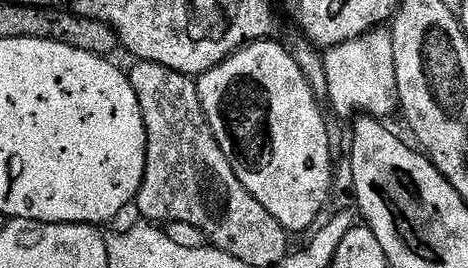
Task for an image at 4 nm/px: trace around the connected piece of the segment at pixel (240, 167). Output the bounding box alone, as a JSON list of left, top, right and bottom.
[196,38,335,234]

